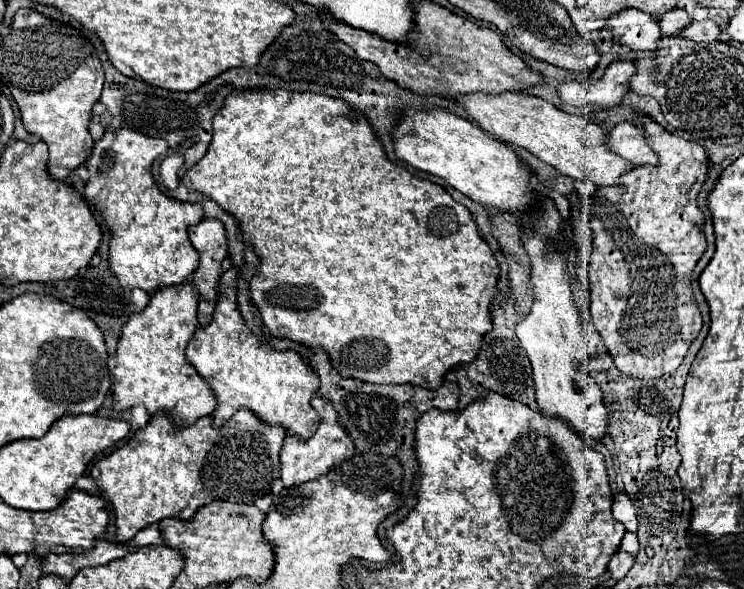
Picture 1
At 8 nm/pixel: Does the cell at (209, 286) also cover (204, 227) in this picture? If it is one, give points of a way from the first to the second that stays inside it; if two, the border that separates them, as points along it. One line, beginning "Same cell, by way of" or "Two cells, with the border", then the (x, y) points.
Same cell, by way of (205, 259), (212, 250)

